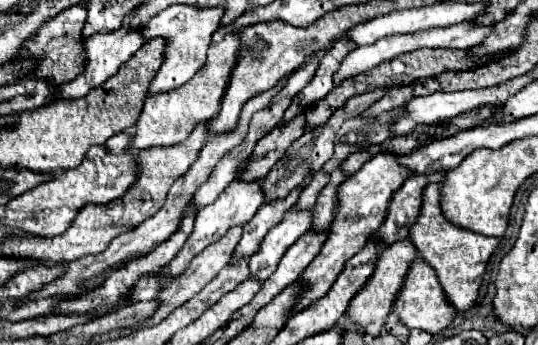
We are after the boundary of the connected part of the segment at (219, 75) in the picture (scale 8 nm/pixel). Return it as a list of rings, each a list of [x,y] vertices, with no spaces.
[[[238,30],[230,32],[224,36],[222,42],[212,44],[208,50],[208,60],[206,64],[196,72],[192,80],[182,84],[176,90],[164,92],[160,96],[148,96],[144,102],[144,108],[134,124],[134,140],[128,146],[128,152],[138,152],[146,150],[152,146],[172,146],[172,144],[182,144],[190,136],[190,132],[196,128],[196,124],[212,118],[218,114],[220,108],[220,98],[226,88],[228,76],[232,66],[236,64],[236,54],[238,54]]]

